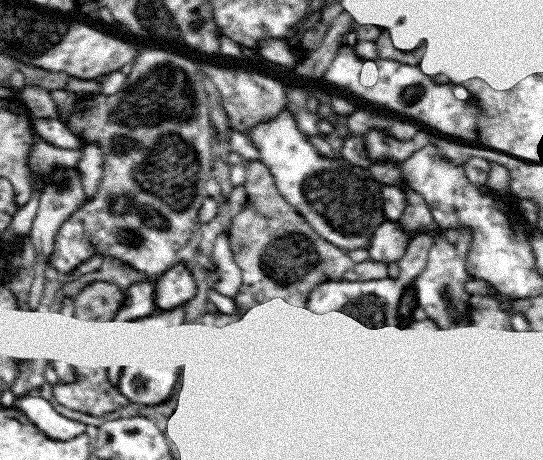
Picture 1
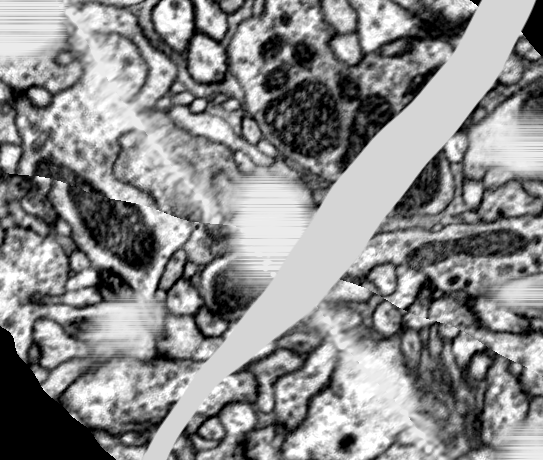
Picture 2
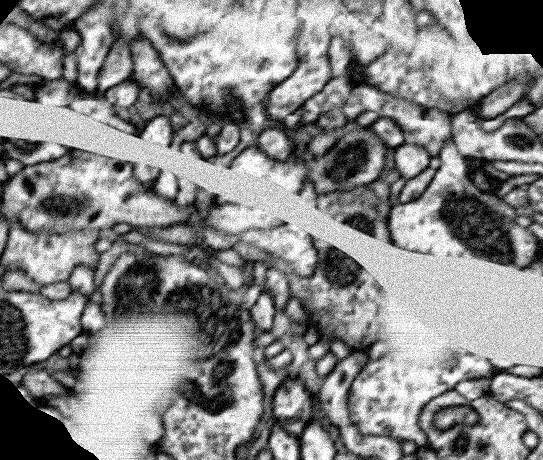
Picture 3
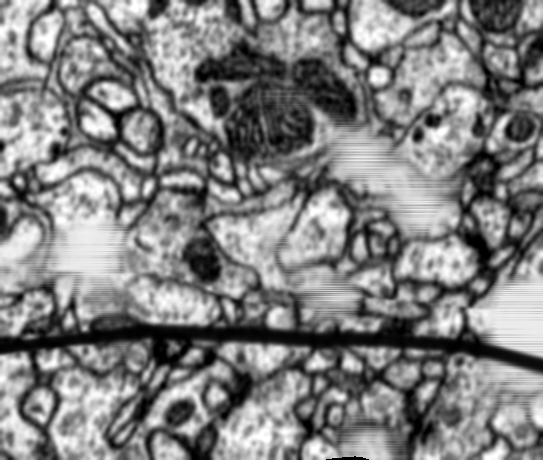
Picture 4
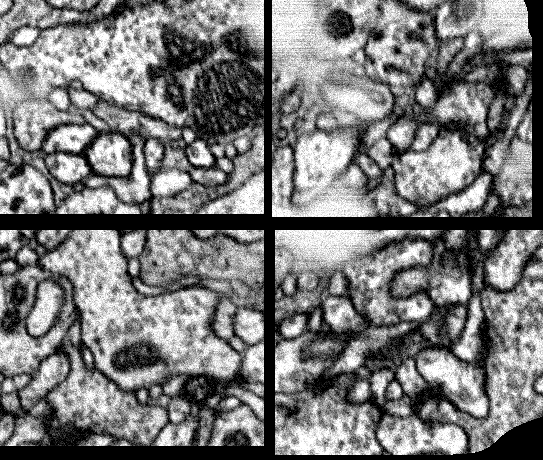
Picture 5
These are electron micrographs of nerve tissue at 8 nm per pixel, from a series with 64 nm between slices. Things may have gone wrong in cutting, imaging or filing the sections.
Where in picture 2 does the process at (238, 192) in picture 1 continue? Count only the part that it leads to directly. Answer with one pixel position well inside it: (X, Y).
(246, 166)

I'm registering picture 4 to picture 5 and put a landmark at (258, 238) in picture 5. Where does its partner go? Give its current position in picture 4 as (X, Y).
(239, 266)

